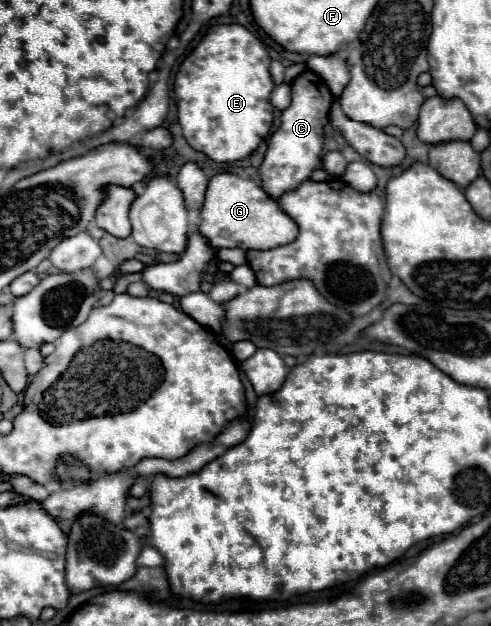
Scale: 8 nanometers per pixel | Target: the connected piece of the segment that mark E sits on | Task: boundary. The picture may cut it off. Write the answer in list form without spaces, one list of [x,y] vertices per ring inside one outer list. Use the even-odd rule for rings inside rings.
[[[217,24],[207,30],[203,40],[183,60],[175,74],[177,118],[185,140],[191,148],[205,152],[215,162],[237,162],[249,156],[269,134],[273,122],[273,106],[269,102],[273,80],[269,74],[271,58],[267,48],[241,24]]]

